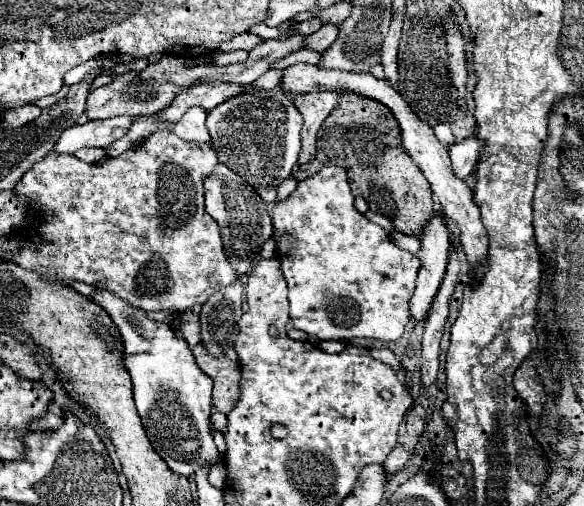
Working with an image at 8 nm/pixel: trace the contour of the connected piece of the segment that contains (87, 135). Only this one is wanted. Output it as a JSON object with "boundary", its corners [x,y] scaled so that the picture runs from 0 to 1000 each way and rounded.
{"boundary":[[[197,229],[187,237],[156,237],[139,249],[122,249],[118,257],[108,257],[94,285],[94,296],[108,304],[128,304],[132,296],[152,289],[183,292],[193,277],[211,273],[231,237],[235,233]]]}

